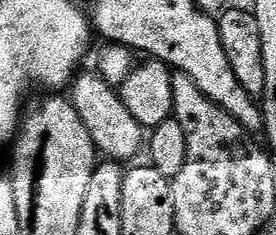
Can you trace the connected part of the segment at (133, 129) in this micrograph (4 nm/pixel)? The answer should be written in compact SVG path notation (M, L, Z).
M96 71L81 72L71 82L70 100L72 106L78 111L82 123L86 123L86 131L90 131L90 139L94 139L97 150L105 158L117 163L128 163L131 157L141 156L146 145L146 130L144 126L130 115L130 107L120 97L119 92L103 81Z

